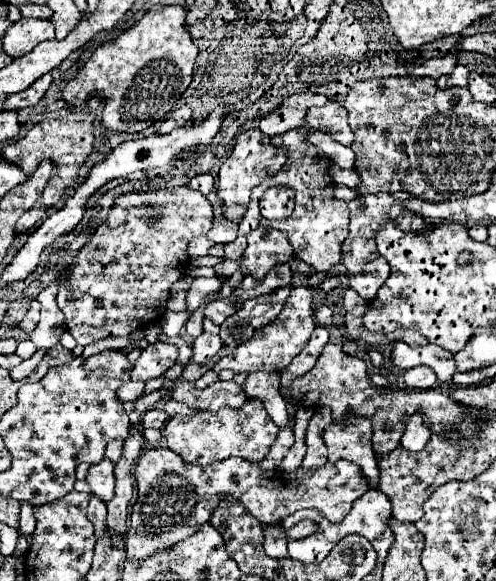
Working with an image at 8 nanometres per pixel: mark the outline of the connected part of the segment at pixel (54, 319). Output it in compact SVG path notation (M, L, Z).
M55 281L51 283L47 289L43 289L37 295L37 301L41 303L41 321L39 321L39 329L49 329L49 327L63 327L63 313L57 307L57 285L61 285L63 281Z

